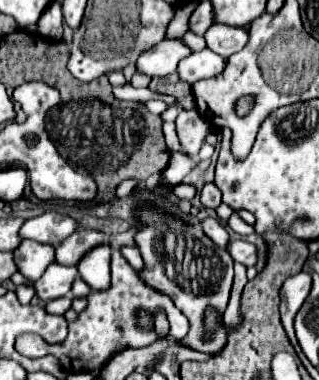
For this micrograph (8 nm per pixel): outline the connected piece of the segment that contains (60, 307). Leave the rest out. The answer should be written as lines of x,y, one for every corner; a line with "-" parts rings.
63,296
59,300
53,300
53,302
47,302
45,310
47,312
53,312
53,314
65,314
73,304
73,296

